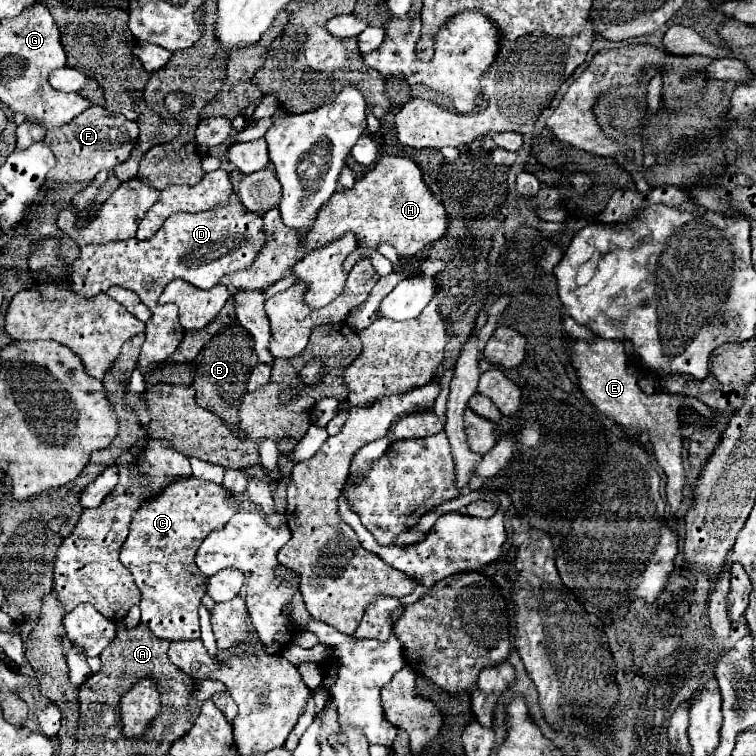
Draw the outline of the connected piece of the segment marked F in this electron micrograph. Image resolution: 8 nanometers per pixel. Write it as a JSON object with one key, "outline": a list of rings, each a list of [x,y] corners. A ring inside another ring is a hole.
{"outline":[[[92,106],[78,114],[68,126],[52,128],[48,130],[44,144],[50,146],[50,150],[56,156],[56,166],[48,172],[48,180],[52,182],[90,182],[100,170],[112,170],[114,166],[122,164],[128,154],[132,152],[132,146],[138,140],[138,124],[126,120],[120,114],[108,112],[102,106]]]}

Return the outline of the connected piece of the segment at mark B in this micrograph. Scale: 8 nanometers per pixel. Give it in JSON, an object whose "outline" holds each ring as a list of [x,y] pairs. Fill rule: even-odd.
{"outline":[[[232,322],[232,326],[226,326],[224,330],[220,330],[220,334],[216,334],[216,338],[212,338],[212,342],[208,342],[204,350],[200,350],[194,362],[196,376],[192,386],[196,390],[196,404],[204,410],[214,412],[234,434],[240,434],[238,408],[246,394],[250,372],[256,364],[258,364],[258,358],[254,352],[252,336],[246,334],[246,330],[238,322]]]}

